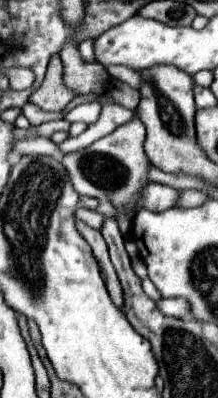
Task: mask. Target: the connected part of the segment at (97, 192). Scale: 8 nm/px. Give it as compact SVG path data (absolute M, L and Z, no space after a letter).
M135 116L131 122L119 126L115 132L109 136L93 142L89 148L65 154L63 156L63 166L69 172L69 178L79 192L79 196L91 196L97 200L107 200L117 208L117 224L123 236L131 234L133 228L133 218L137 210L141 210L141 190L147 184L149 176L149 158L145 158L143 150L143 140L145 140L145 128Z

